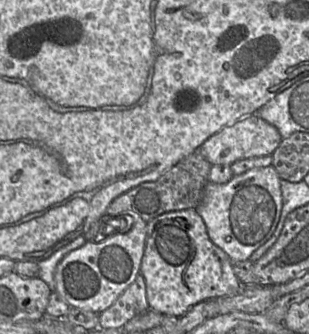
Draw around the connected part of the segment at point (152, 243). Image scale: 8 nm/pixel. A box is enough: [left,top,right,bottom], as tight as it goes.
[140,209,242,318]

